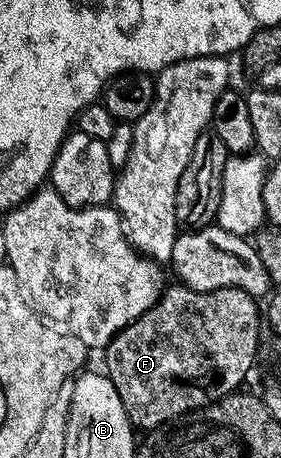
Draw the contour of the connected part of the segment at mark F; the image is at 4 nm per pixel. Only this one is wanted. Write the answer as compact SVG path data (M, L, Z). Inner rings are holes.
M181 284L173 285L167 285L159 296L158 302L152 308L148 308L148 312L144 312L135 322L125 326L104 347L104 354L106 354L104 373L107 378L112 380L116 392L120 396L120 404L124 404L124 412L128 416L130 425L142 432L155 430L160 424L170 422L173 418L179 418L181 414L191 414L192 411L199 410L202 406L208 406L211 402L218 402L224 396L235 393L241 387L238 385L249 376L250 369L253 368L254 361L258 358L258 329L263 329L264 322L260 317L259 303L252 295L240 288L220 288L212 292L195 292Z

